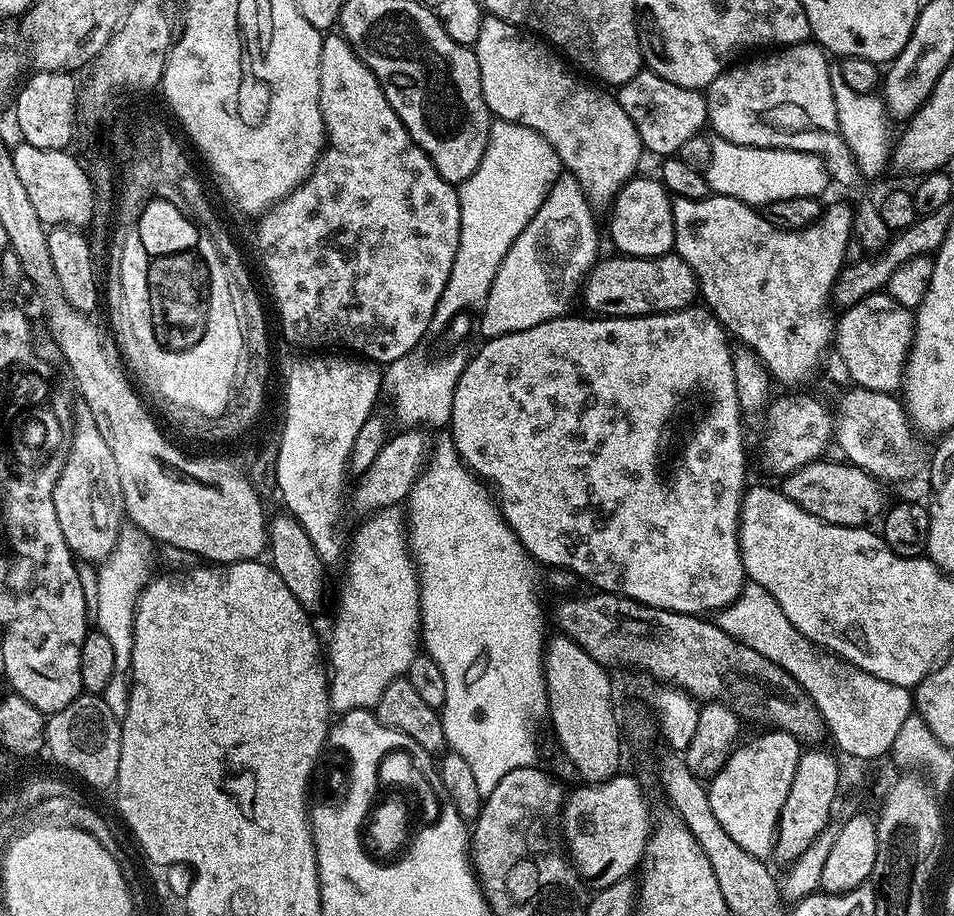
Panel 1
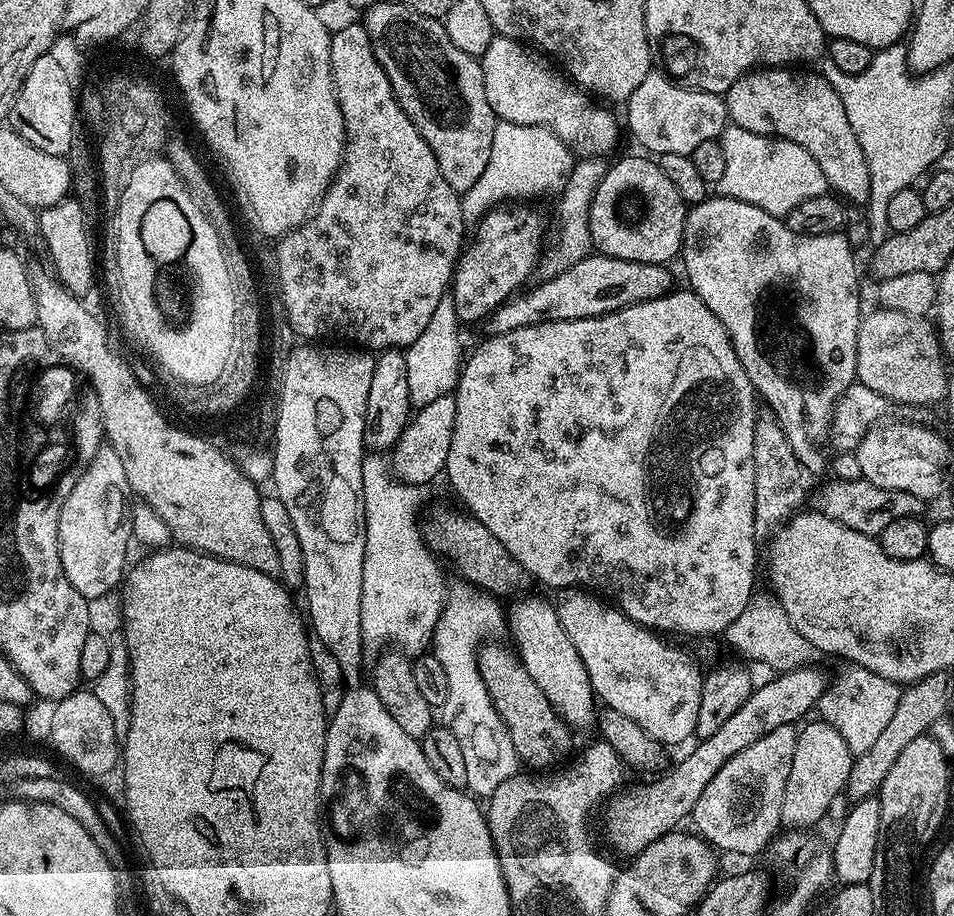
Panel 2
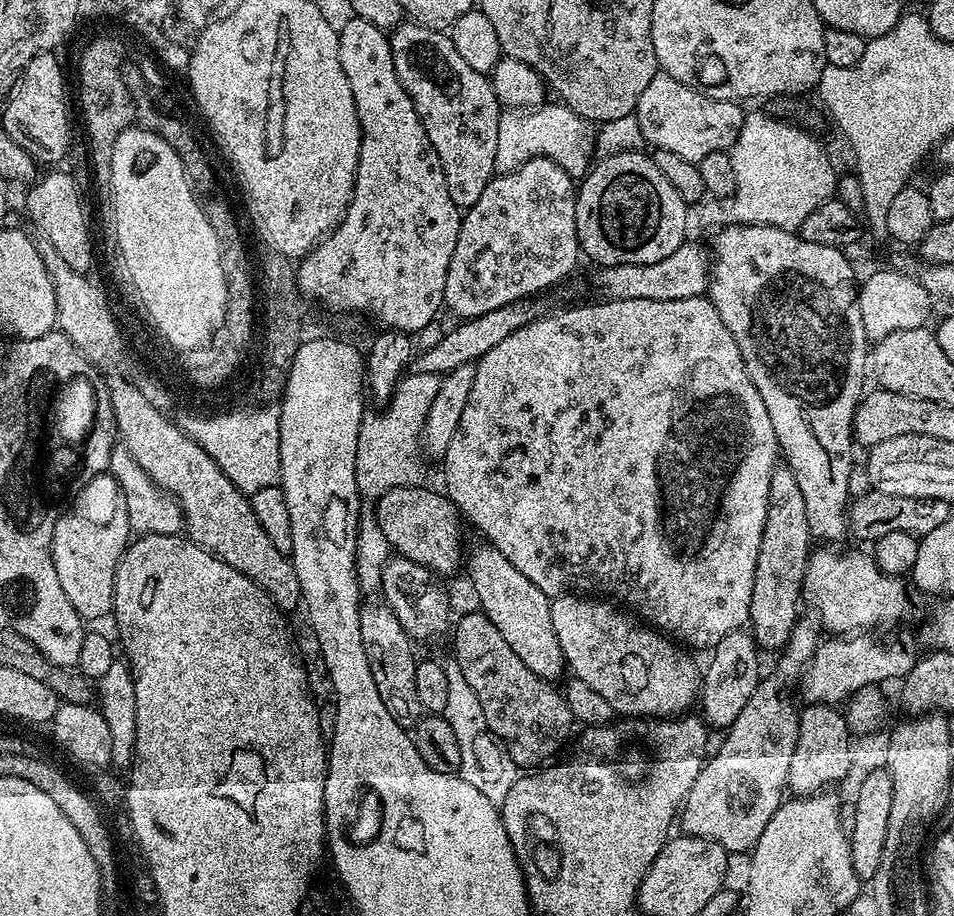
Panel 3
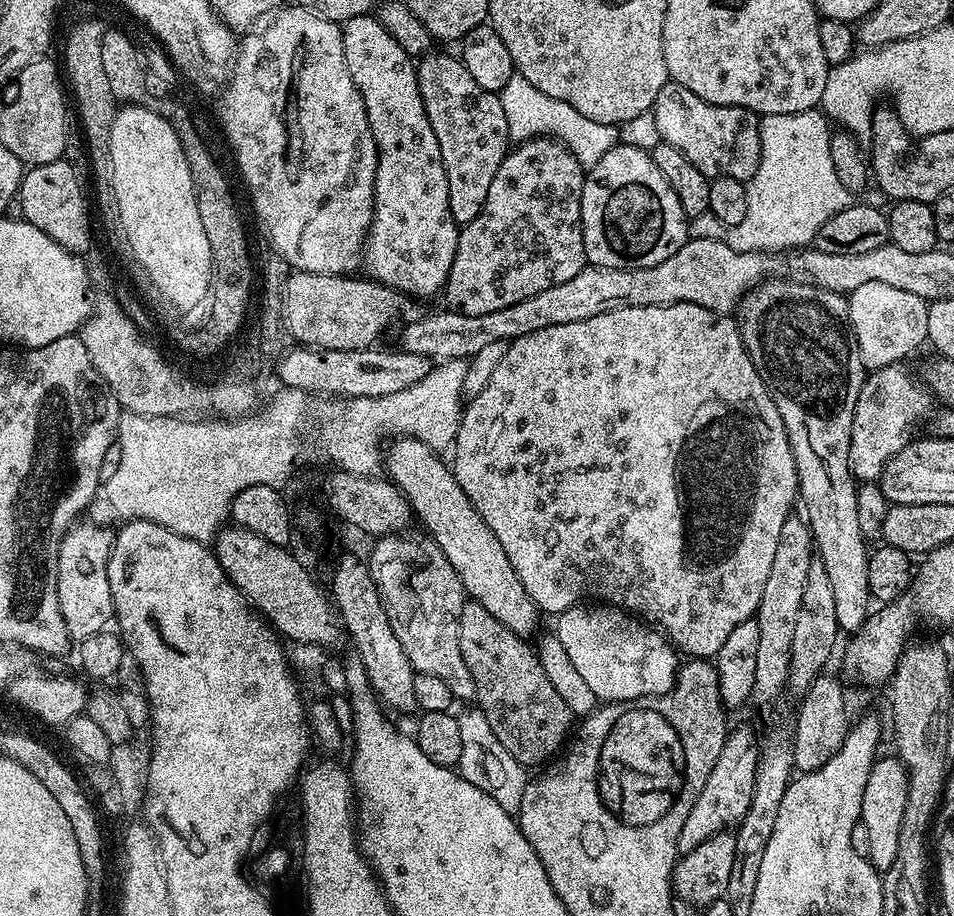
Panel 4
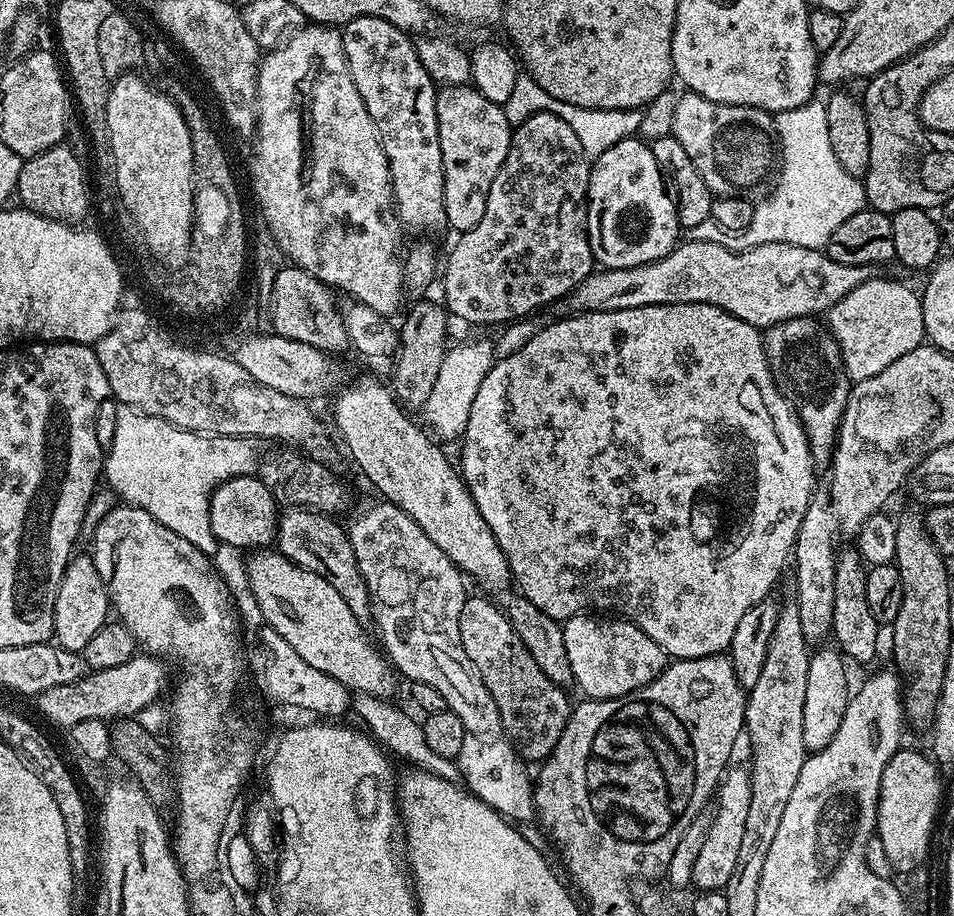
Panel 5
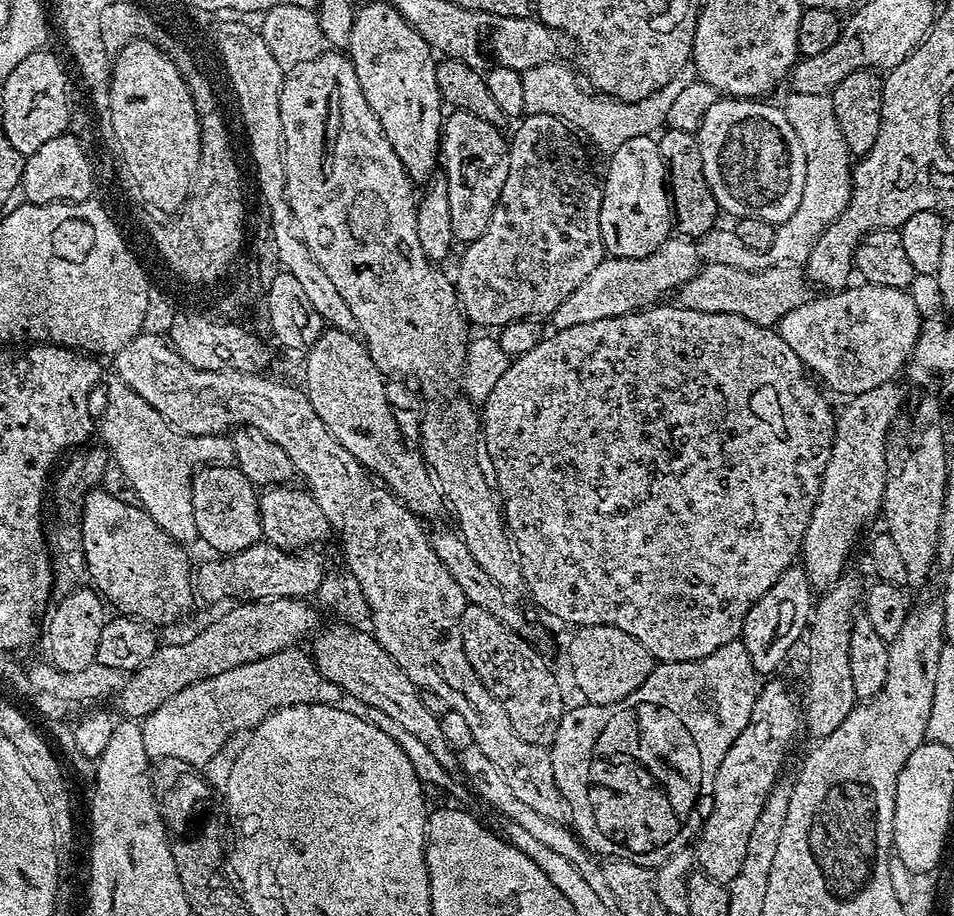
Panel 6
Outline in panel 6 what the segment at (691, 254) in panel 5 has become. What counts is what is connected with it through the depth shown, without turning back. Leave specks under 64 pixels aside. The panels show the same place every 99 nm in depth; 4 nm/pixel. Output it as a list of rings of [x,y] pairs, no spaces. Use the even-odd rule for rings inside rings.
[[[732,262],[697,267],[694,275],[675,293],[675,303],[686,310],[738,314],[758,326],[771,328],[779,325],[790,310],[810,299],[809,281],[795,267],[772,267],[776,268],[764,268],[761,272],[751,272],[748,266],[737,266]]]

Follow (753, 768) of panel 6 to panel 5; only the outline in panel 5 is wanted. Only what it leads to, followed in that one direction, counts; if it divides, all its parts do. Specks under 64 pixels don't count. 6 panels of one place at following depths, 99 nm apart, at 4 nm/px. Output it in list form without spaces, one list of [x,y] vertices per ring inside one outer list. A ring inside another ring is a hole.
[[[729,767],[725,771],[715,797],[716,817],[711,817],[708,834],[704,845],[692,867],[692,884],[702,892],[718,892],[730,882],[730,874],[734,874],[734,865],[738,859],[738,850],[742,843],[742,833],[746,827],[746,817],[750,811],[750,786],[752,773],[747,767]]]

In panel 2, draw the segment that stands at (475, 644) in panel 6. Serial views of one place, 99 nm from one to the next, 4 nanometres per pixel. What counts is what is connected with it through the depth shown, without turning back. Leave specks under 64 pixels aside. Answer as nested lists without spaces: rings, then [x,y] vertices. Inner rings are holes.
[[[500,642],[481,644],[476,653],[476,661],[482,674],[482,682],[486,682],[488,697],[494,702],[494,710],[498,710],[514,742],[514,750],[521,765],[529,764],[532,767],[529,769],[532,770],[552,770],[563,765],[572,752],[573,729],[568,727],[568,723],[554,710],[554,706],[550,706],[550,698],[542,694],[538,682],[534,682],[534,678],[526,674],[524,664],[515,651],[496,643]]]

